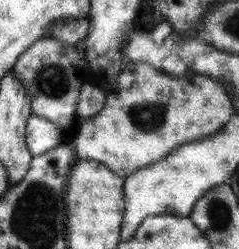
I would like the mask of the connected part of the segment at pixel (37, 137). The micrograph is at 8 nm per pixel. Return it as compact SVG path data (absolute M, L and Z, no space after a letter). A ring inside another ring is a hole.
M30 115L25 124L25 142L31 157L39 156L61 145L66 131L36 115Z

